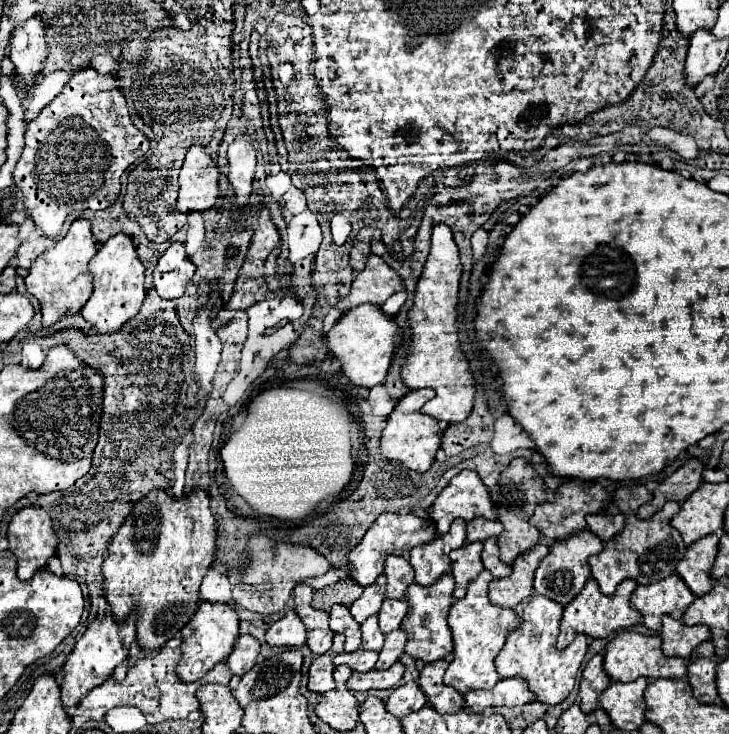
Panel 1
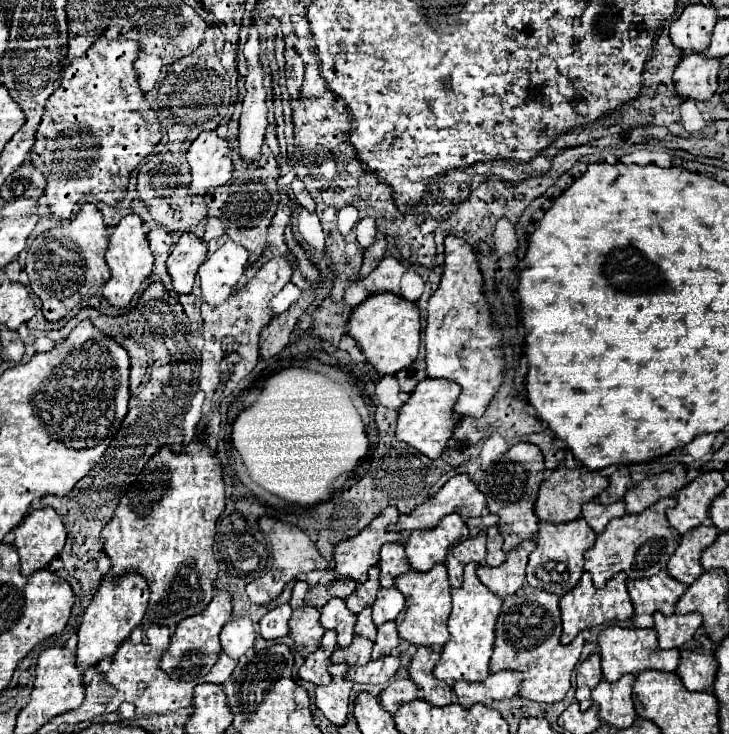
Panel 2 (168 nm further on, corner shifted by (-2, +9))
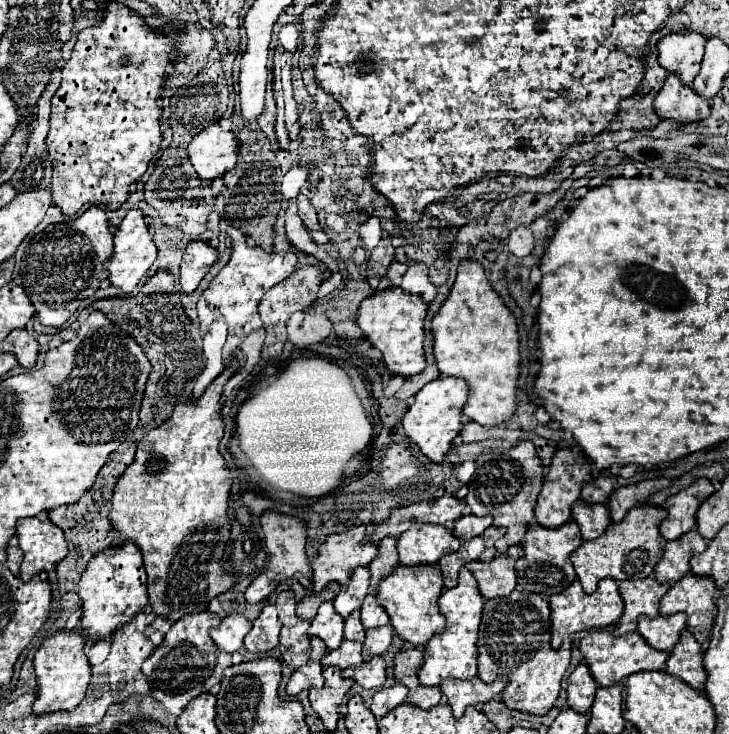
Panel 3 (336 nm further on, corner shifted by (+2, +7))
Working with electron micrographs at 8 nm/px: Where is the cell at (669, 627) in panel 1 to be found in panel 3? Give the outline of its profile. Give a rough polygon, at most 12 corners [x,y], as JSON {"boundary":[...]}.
{"boundary":[[686,614],[638,618],[638,632],[670,652],[686,628]]}

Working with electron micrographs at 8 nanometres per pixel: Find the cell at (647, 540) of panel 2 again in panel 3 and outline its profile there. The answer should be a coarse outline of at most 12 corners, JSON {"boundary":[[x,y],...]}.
{"boundary":[[636,506],[570,556],[584,592],[654,576],[662,506]]}

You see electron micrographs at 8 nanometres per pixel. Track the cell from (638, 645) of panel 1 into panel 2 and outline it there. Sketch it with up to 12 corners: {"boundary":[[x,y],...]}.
{"boundary":[[652,628],[598,634],[608,682],[642,670],[674,672],[680,652],[660,650]]}

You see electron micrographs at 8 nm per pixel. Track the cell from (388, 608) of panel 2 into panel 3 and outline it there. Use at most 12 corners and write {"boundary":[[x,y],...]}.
{"boundary":[[368,594],[360,608],[366,628],[384,626],[390,616],[380,608],[376,594]]}

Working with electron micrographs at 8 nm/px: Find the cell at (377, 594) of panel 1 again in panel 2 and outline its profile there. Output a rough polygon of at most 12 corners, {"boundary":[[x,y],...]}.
{"boundary":[[378,566],[368,570],[368,580],[358,584],[346,598],[346,606],[356,614],[374,604],[378,594]]}

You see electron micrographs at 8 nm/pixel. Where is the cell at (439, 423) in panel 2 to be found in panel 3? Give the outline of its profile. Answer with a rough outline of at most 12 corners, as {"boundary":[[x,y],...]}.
{"boundary":[[436,378],[402,418],[420,452],[442,462],[462,430],[468,384]]}

